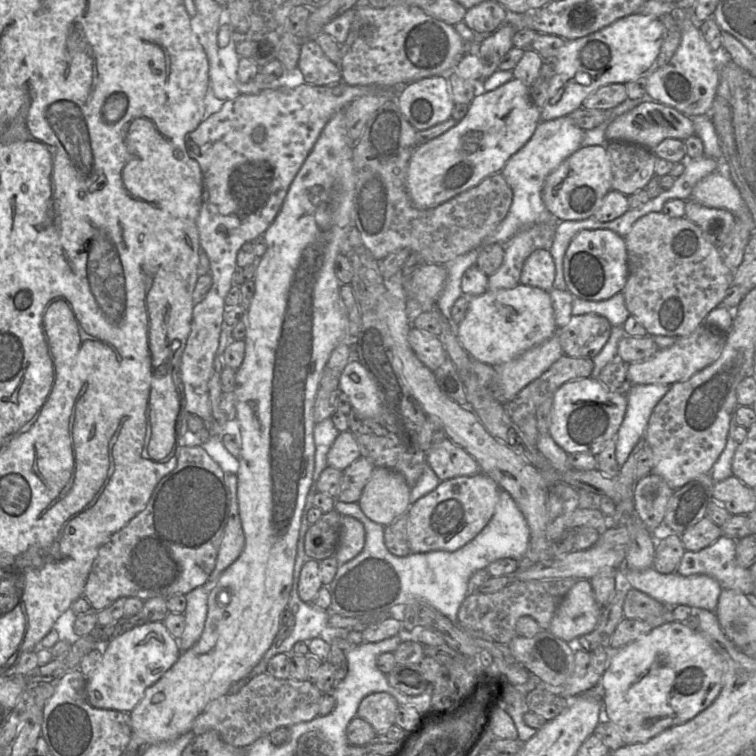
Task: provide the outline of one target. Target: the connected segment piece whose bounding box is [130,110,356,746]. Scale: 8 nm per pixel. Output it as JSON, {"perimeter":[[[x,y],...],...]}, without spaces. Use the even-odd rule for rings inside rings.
{"perimeter":[[[344,110],[339,111],[329,120],[322,130],[314,147],[291,182],[278,214],[263,234],[267,244],[267,250],[261,257],[254,276],[255,292],[246,312],[245,354],[242,364],[236,370],[234,388],[237,399],[237,422],[242,441],[240,454],[238,456],[237,499],[239,516],[245,535],[245,546],[240,556],[223,571],[217,581],[211,586],[208,586],[208,612],[204,630],[199,641],[192,648],[181,653],[177,662],[158,682],[146,690],[143,699],[130,712],[132,733],[140,737],[146,746],[172,741],[192,730],[195,719],[206,707],[215,699],[228,694],[229,688],[247,676],[260,662],[266,651],[272,645],[273,639],[280,628],[283,612],[289,601],[292,589],[301,516],[314,472],[315,444],[313,431],[315,422],[313,410],[315,398],[320,387],[322,372],[326,367],[332,351],[340,343],[349,339],[348,319],[345,306],[340,297],[340,287],[343,284],[341,284],[335,274],[334,263],[337,255],[341,253],[341,246],[347,237],[349,227],[352,225],[352,205],[356,185],[353,167],[353,145],[347,137]]]}

